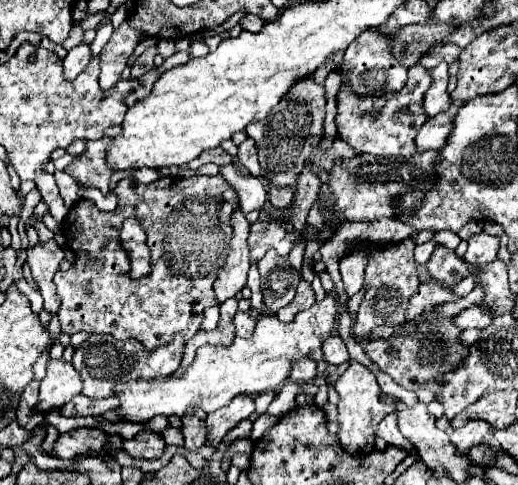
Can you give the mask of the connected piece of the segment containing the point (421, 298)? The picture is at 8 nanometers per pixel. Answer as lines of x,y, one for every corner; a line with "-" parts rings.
434,280
420,284
420,288
414,292
414,296
408,302
408,310
404,316
404,322
410,322
414,318
418,318
424,310
442,304
442,302
454,302
456,294
452,294
446,286
434,284

